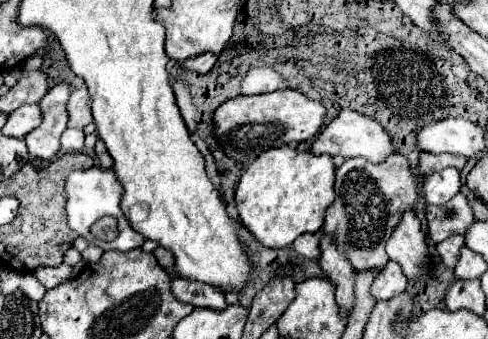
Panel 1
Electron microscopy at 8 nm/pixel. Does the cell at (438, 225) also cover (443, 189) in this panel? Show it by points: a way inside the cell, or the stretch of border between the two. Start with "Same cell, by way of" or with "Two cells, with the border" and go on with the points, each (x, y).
Two cells, with the border (428, 204), (438, 206), (444, 205), (461, 191)

